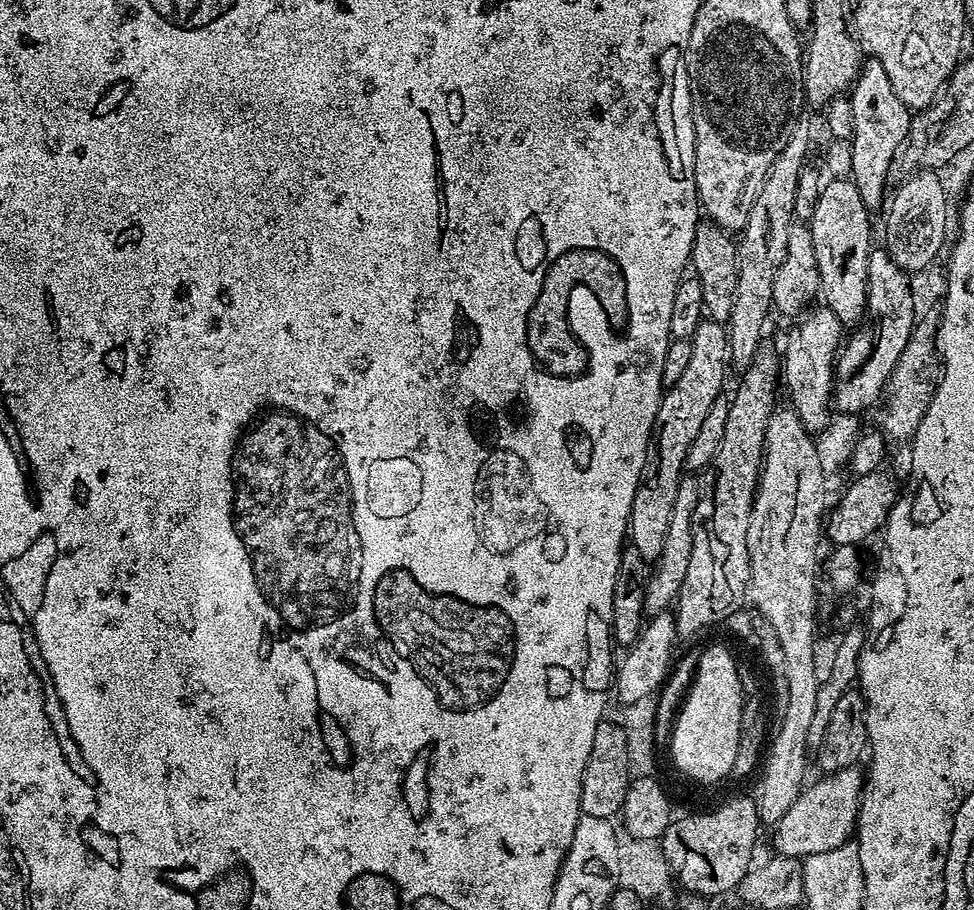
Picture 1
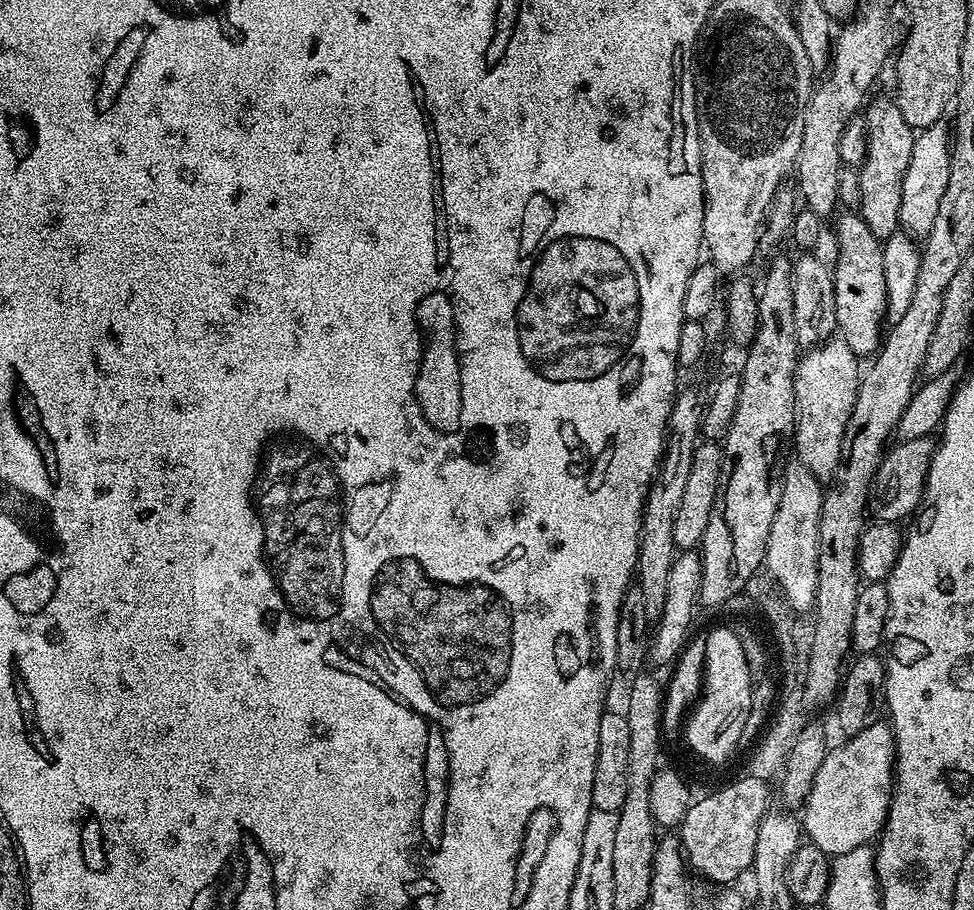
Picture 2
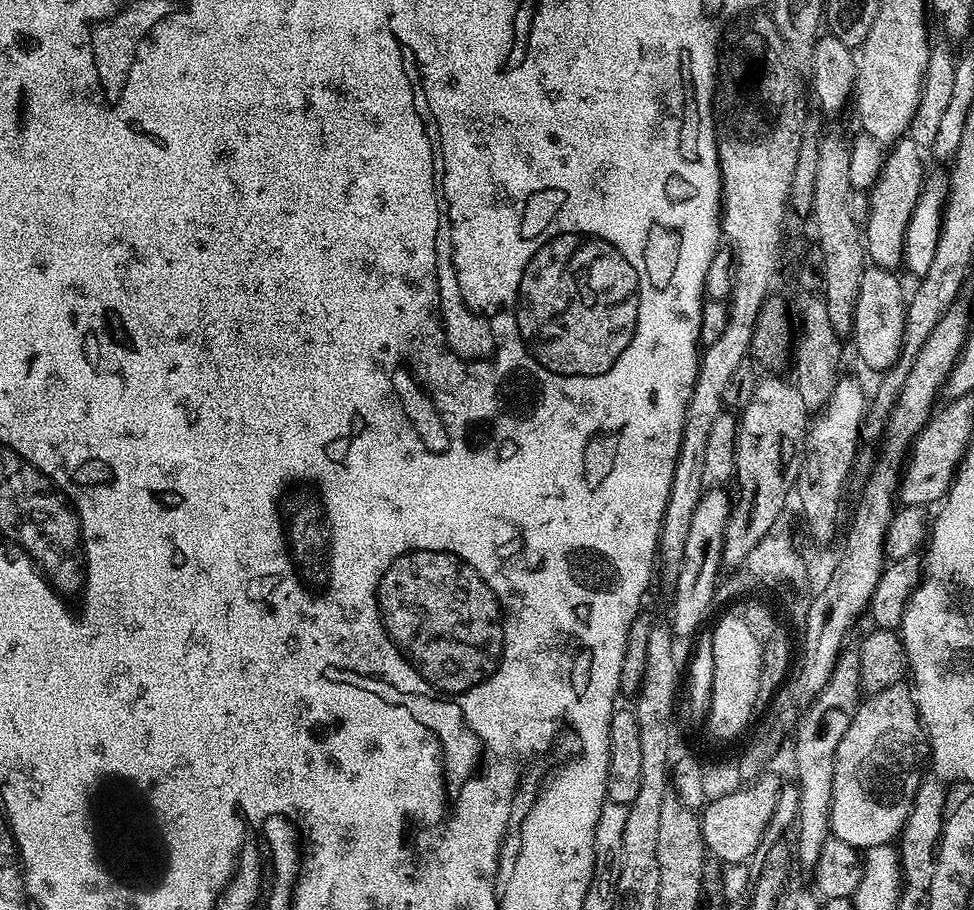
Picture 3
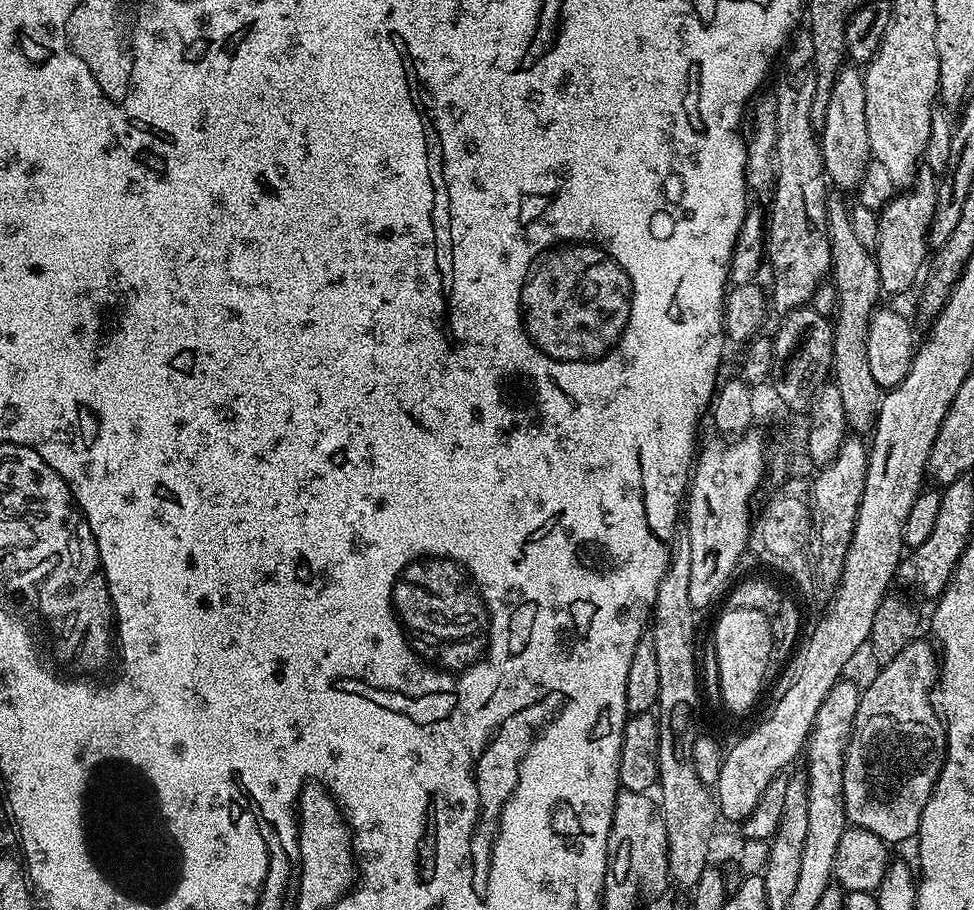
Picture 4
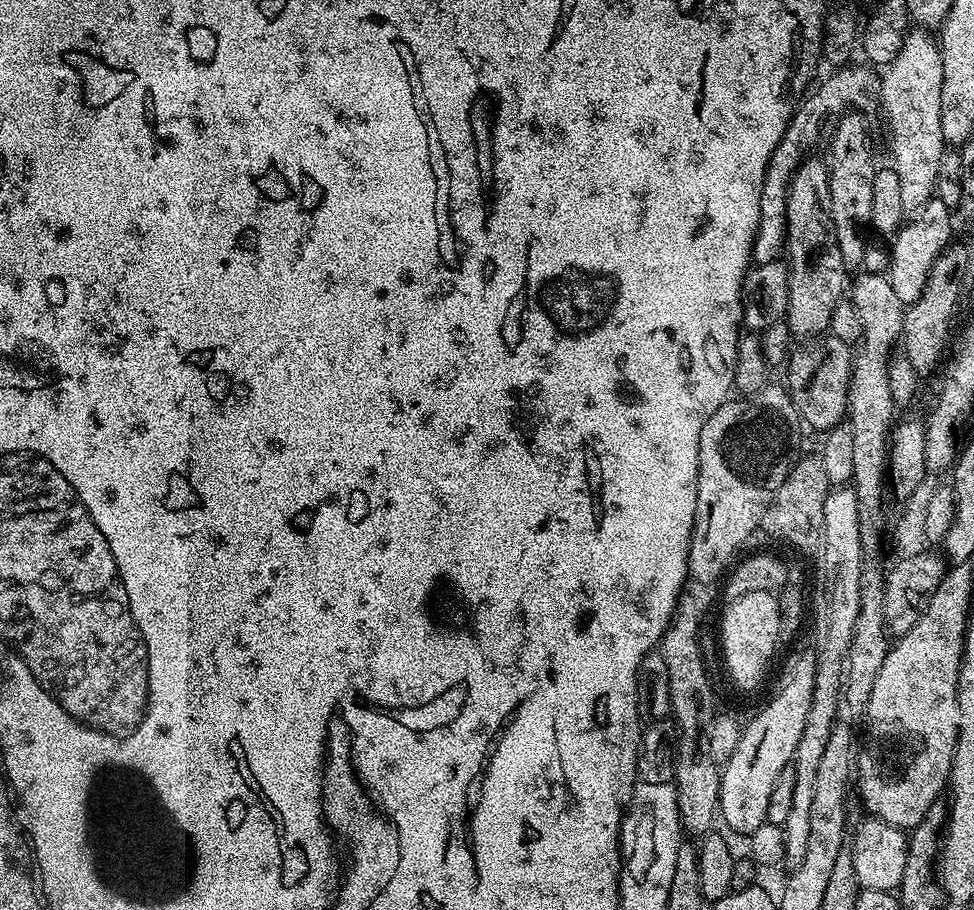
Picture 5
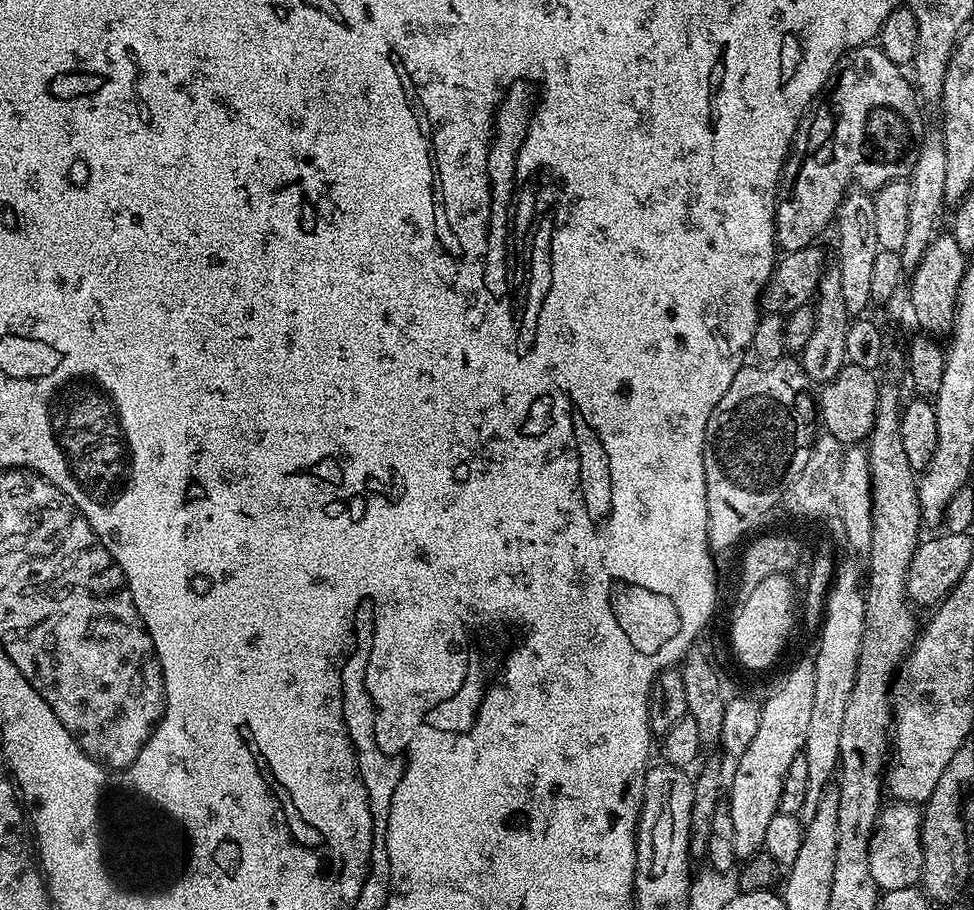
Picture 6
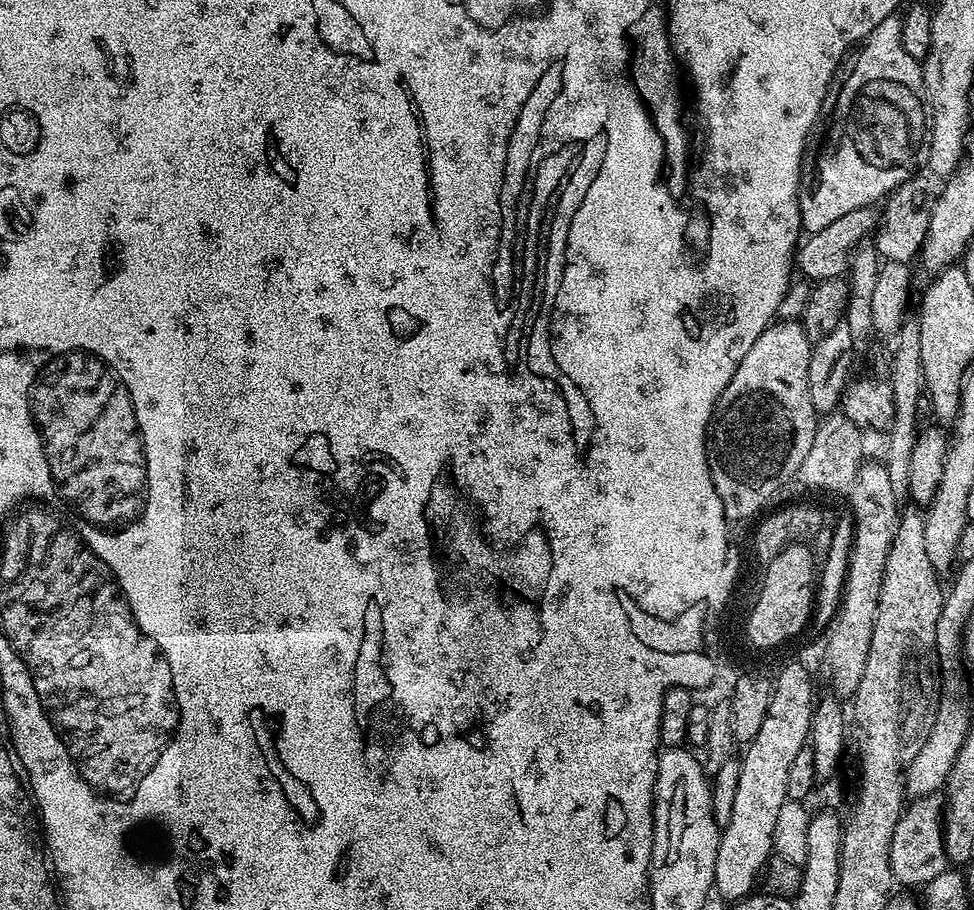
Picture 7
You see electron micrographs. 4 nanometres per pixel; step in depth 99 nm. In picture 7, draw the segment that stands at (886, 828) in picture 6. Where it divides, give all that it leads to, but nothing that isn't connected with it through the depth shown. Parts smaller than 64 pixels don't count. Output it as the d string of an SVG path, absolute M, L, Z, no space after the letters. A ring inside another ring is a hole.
M940 794L915 797L900 813L894 838L890 842L890 870L897 885L929 884L949 867L944 853L944 796Z

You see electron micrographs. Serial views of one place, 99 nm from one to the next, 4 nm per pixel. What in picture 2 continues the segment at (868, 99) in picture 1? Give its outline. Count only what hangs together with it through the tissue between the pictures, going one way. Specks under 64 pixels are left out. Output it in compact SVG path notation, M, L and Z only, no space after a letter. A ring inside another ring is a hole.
M873 99L866 108L868 121L868 153L860 167L861 202L858 215L870 226L874 234L883 242L890 236L897 235L900 228L900 207L902 206L902 184L906 166L910 166L910 154L914 150L917 133L902 118L895 99Z

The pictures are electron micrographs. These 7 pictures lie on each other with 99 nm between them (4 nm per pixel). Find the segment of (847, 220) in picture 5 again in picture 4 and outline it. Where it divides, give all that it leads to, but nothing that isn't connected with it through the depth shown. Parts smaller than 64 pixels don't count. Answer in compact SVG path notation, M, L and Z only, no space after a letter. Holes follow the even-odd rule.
M844 66L834 78L833 90L830 91L830 104L826 109L825 126L818 132L818 139L820 153L824 159L824 175L829 185L833 189L859 188L868 165L873 161L867 133L866 86L859 67Z

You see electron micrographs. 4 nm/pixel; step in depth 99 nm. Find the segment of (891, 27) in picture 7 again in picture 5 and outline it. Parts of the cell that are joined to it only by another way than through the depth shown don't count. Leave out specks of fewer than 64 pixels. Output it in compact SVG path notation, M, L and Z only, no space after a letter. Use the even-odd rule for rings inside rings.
M845 66L831 73L833 76L813 94L809 100L801 99L792 113L786 134L780 140L772 161L768 163L766 178L762 182L760 199L760 221L756 227L756 240L752 244L752 258L756 264L765 264L771 260L780 260L786 244L784 226L784 199L788 197L788 184L792 173L800 167L802 161L815 144L823 145L826 130L836 127L836 121L849 110L864 110L868 103L873 103L878 92L878 76L872 72L855 72L852 66Z

